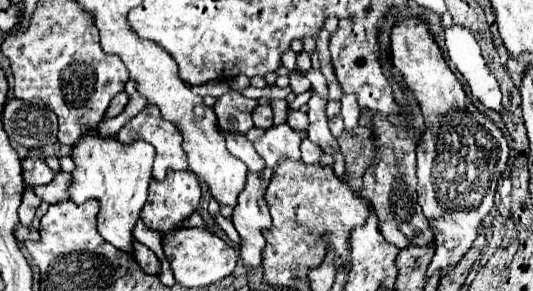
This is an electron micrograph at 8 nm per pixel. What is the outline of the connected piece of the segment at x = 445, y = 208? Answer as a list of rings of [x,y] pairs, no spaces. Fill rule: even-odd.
[[[416,18],[400,20],[398,26],[392,30],[390,40],[392,40],[390,42],[392,64],[402,74],[408,90],[416,96],[418,106],[424,116],[424,122],[426,122],[426,132],[422,136],[422,144],[416,150],[416,154],[418,154],[416,194],[418,194],[418,204],[422,206],[422,212],[424,212],[430,228],[436,234],[436,254],[434,254],[428,270],[448,274],[450,270],[456,268],[456,264],[472,248],[472,244],[478,236],[478,228],[492,208],[496,184],[498,184],[498,178],[504,172],[506,160],[508,160],[508,142],[502,136],[502,132],[498,130],[498,126],[490,118],[486,118],[472,104],[472,100],[464,94],[462,84],[454,76],[454,72],[448,68],[438,44],[434,42],[434,38],[428,32],[428,26],[424,22],[416,20]]]

